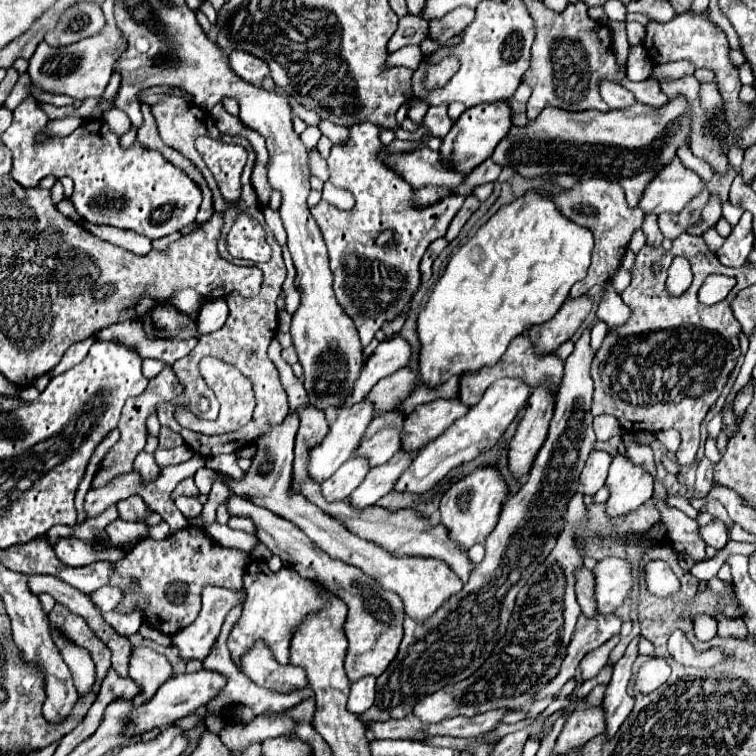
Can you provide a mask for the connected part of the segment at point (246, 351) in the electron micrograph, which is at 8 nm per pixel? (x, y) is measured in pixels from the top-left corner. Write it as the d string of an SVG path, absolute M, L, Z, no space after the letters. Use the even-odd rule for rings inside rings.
M265 227L265 233L267 233L267 243L273 249L273 255L271 255L271 259L267 263L257 263L257 267L263 271L263 285L261 285L259 295L251 297L251 299L247 299L243 295L227 295L225 297L225 301L229 305L229 319L227 319L227 323L219 331L215 331L215 333L201 335L197 347L187 357L183 357L183 359L173 363L175 375L179 375L179 381L187 387L187 395L183 397L183 403L197 417L205 419L216 418L220 404L218 404L216 396L207 386L205 379L201 377L201 373L199 373L199 359L205 357L205 355L211 355L211 357L223 359L225 363L235 365L253 383L253 391L255 391L255 399L257 399L257 405L255 405L255 411L253 411L253 419L243 429L237 429L233 433L209 435L207 437L207 435L195 433L191 429L185 429L185 427L181 427L177 423L175 413L173 413L177 409L175 403L163 403L163 407L159 407L159 413L157 413L163 427L169 427L171 431L179 433L185 439L185 443L191 447L191 451L201 455L201 457L205 457L205 459L211 457L211 455L221 455L221 453L235 453L235 451L247 447L251 441L255 441L267 429L279 425L287 417L287 413L289 413L287 393L283 391L283 385L279 381L279 371L273 365L273 361L267 357L267 347L269 347L269 343L271 343L271 339L273 339L273 335L277 331L277 307L275 307L275 301L277 301L281 285L283 285L283 281L287 277L287 271L285 271L285 265L283 265L281 247L275 243L271 229ZM202 396L207 397L210 402L209 411L205 413L200 412L198 409L198 402Z

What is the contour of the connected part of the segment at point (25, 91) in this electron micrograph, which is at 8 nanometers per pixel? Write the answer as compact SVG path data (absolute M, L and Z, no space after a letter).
M21 73L19 79L17 79L17 83L15 83L15 87L13 87L13 91L11 91L11 95L7 97L7 101L3 105L9 107L9 109L15 109L27 97L33 97L31 95L31 81L29 81L27 73Z

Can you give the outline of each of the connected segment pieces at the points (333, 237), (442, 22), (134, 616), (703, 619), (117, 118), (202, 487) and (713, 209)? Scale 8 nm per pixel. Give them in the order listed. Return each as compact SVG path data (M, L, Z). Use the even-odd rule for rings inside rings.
M367 121L351 126L349 141L345 145L332 146L331 155L327 157L327 165L329 165L329 173L331 173L329 181L335 187L343 187L343 189L351 191L355 197L355 207L351 211L341 211L333 205L315 205L311 209L311 215L317 221L317 225L323 233L323 239L327 243L327 249L329 249L329 265L335 275L333 289L335 289L337 301L345 309L345 313L353 319L363 347L367 347L371 343L371 339L383 327L383 323L393 321L407 309L409 301L413 299L413 295L417 293L417 289L421 285L419 261L421 261L423 251L429 247L431 241L445 235L447 225L453 219L453 211L459 211L463 201L467 199L465 195L459 195L459 193L447 193L437 203L431 203L427 207L417 207L415 189L385 161L387 155L403 155L403 153L411 153L411 151L427 147L427 137L429 135L425 135L421 141L395 139L389 145L383 145L379 141L379 131L373 123Z
M458 7L450 11L441 19L429 21L428 37L439 44L444 44L454 35L460 36L463 29L475 18L475 9L469 7Z
M113 610L102 615L117 633L126 637L137 633L144 622L144 617L139 610L134 610L129 614L120 614Z
M709 613L695 615L695 635L699 641L709 641L717 633L717 623Z
M109 109L103 113L103 121L109 125L109 129L115 133L115 135L125 135L129 129L131 129L131 121L129 117L119 111L119 109Z
M201 467L193 479L195 479L195 485L197 485L197 489L199 489L201 493L205 493L205 495L207 495L207 493L211 491L211 485L213 485L213 481L227 483L231 477L229 477L229 475L225 475L225 473L213 471L213 469L209 469L209 467Z
M715 194L710 195L709 203L702 212L702 220L699 225L690 227L687 233L693 236L701 236L707 229L714 226L722 217L722 207L719 197Z

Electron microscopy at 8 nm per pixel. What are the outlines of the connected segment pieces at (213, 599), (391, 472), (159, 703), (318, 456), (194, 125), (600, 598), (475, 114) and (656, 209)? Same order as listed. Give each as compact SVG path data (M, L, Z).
M205 587L203 589L203 607L199 617L173 635L173 645L179 647L183 659L205 659L211 645L221 633L221 625L227 613L241 605L245 599L245 589L225 589L225 587Z
M399 451L387 463L383 463L379 467L373 467L367 473L365 481L351 493L349 501L355 507L359 507L359 509L375 505L383 495L387 495L387 493L393 491L395 481L411 465L411 459L413 459L413 453Z
M201 669L197 673L183 673L183 675L177 675L177 677L171 677L167 683L163 683L155 697L145 705L139 705L135 711L131 711L131 721L137 725L135 729L135 735L141 735L143 731L149 731L153 727L163 727L171 721L177 721L189 713L195 713L199 707L205 707L211 699L215 699L223 687L227 685L227 677L221 675L221 673L215 673L215 671L207 671L207 669Z
M363 399L351 407L341 409L337 419L331 423L331 429L329 429L327 437L323 439L323 443L311 451L311 461L309 461L309 469L307 469L311 473L311 477L317 481L329 479L347 459L351 459L373 419L375 419L375 405L369 399Z
M167 97L153 105L153 115L161 139L189 157L197 167L205 167L199 151L195 149L195 139L205 131L205 113L183 97Z
M605 557L595 565L593 573L597 581L597 611L615 613L633 589L631 563L617 557Z
M493 101L493 103L479 103L475 107L469 107L451 127L447 137L441 145L441 157L449 161L457 171L471 173L479 163L489 159L497 147L497 143L509 133L511 129L511 107L509 101Z
M673 159L671 167L659 171L659 175L647 187L639 207L645 213L679 213L683 207L705 189L705 181L691 169L687 169L681 159Z

